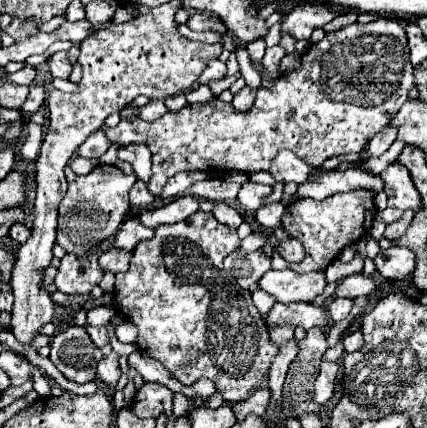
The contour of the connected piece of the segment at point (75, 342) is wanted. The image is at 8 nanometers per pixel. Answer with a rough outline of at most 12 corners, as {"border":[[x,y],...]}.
{"border":[[85,327],[51,339],[51,363],[73,383],[95,379],[101,351]]}

